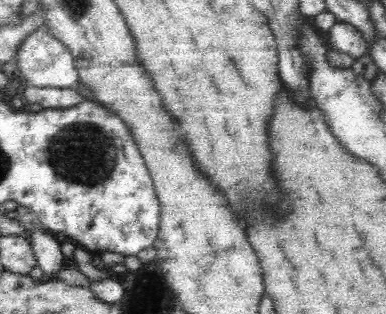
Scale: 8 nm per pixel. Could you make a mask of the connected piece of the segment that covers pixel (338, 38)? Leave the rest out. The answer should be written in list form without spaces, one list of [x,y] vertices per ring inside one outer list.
[[[337,22],[332,29],[329,29],[327,46],[350,55],[354,60],[363,57],[370,51],[360,31],[345,22]]]

